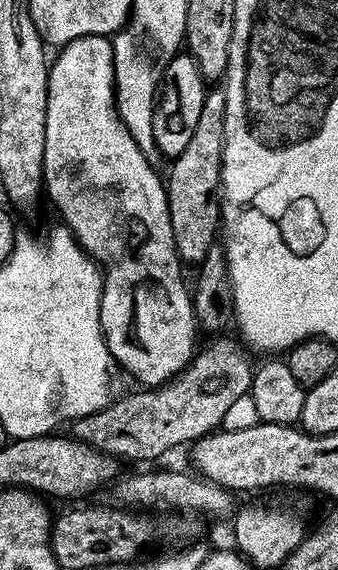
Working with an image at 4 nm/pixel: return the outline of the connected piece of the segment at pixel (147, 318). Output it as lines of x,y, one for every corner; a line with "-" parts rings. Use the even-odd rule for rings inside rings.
81,33
79,35
80,38
72,38
69,37
67,41
65,41
62,49
59,51
60,54
55,59
54,57
51,59
49,68
48,68
48,99
46,100
46,124
44,125
44,190
46,191
46,198
48,194
48,198
50,201
56,205
56,210
61,214
63,225
67,226
69,230
71,230
72,235
80,241
80,246
83,247
88,254
91,254
93,258
96,259
97,263
102,267
102,273
104,276
104,291
102,292
102,300
100,301
100,330
104,334
104,342
108,345
108,353
112,355
115,365
117,367
120,366
124,370
129,370
130,373
133,374
134,377
140,381
139,385
144,388
155,388
158,386
163,386
165,382
173,379
179,374
181,371
184,371
189,366
189,362
192,361
194,355
198,350
198,343
196,344
196,332
198,333
198,325
196,321
195,312
192,307
192,297
193,295
190,293
190,286
187,282
184,283
184,274
180,269
182,269
182,263
180,260
180,253
176,251
176,245
174,244
174,232
170,228
170,212
168,211
168,192
166,189
166,182
163,177
160,178
156,175
156,170
151,166
148,161
150,161
149,155
146,155
142,152
142,148
140,145
136,143
134,140
134,136
130,136
130,132
126,128
126,124
120,119
120,111
116,108
116,65
112,63
114,60
114,52
112,51
112,43
113,39
111,37
105,36
103,34
85,34

